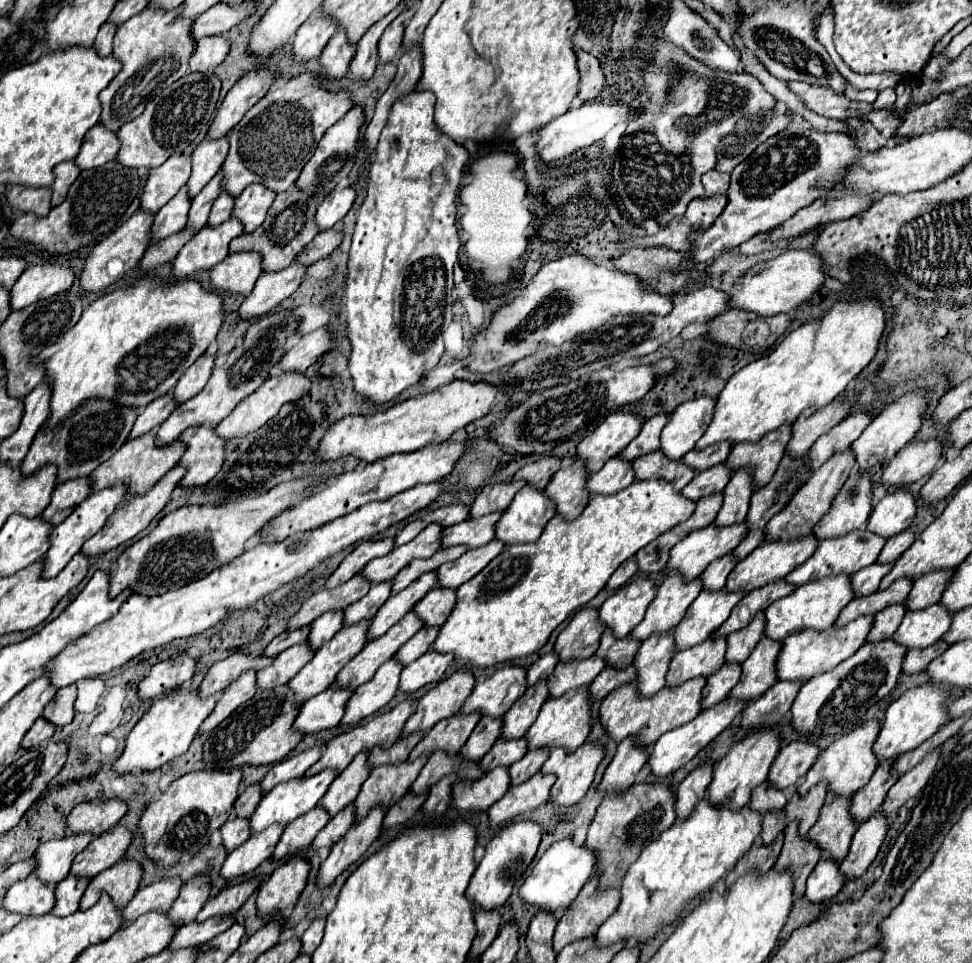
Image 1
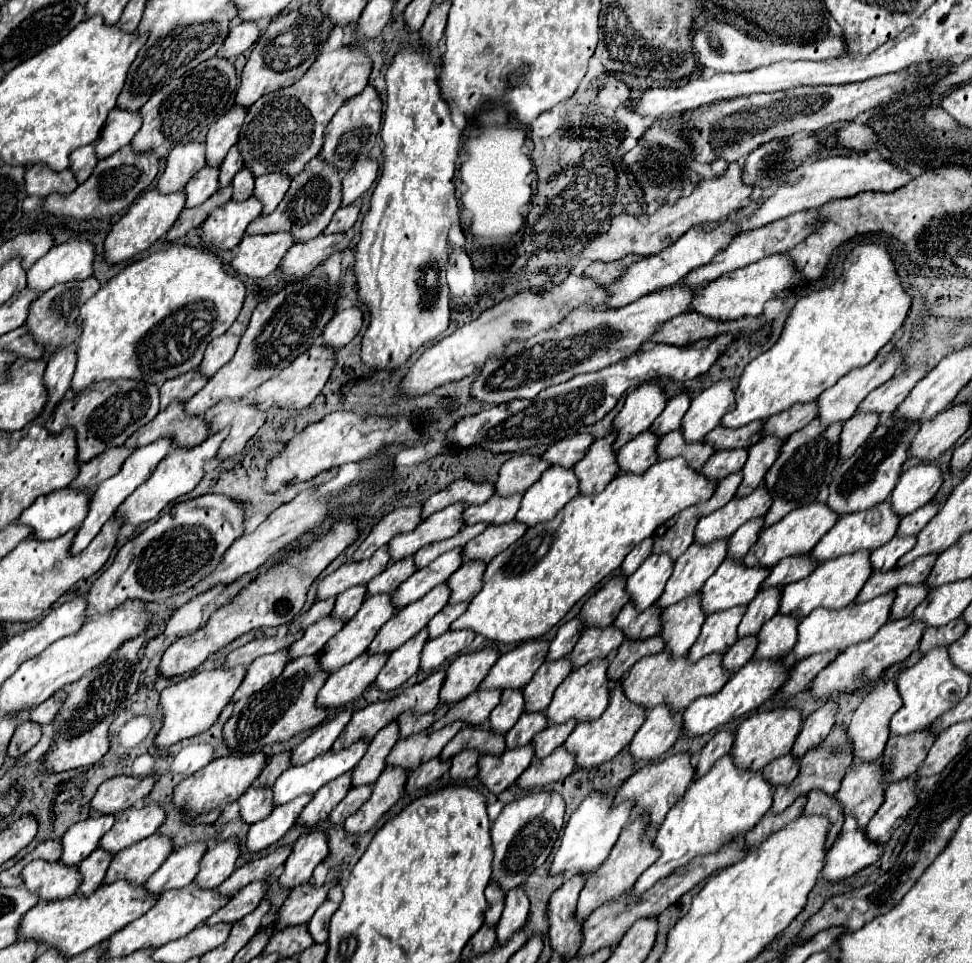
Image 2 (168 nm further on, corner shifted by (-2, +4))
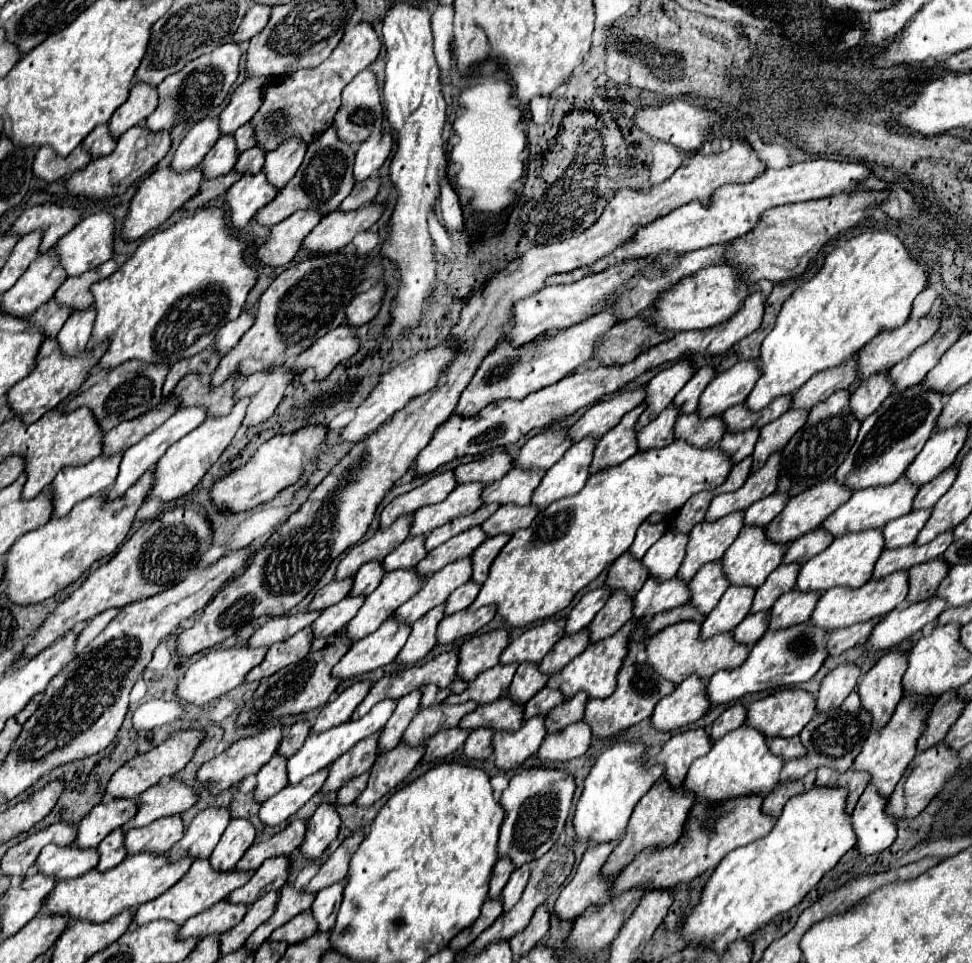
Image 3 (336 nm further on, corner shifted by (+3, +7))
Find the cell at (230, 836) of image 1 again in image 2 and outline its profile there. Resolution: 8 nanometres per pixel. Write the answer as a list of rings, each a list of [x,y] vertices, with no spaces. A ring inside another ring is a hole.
[[[250,786],[238,800],[240,804],[240,818],[246,824],[254,824],[262,818],[268,818],[272,812],[272,790],[260,790]]]

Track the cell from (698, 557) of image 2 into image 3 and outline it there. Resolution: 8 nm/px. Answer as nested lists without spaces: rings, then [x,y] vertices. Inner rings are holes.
[[[745,513],[725,515],[717,521],[701,521],[691,529],[691,539],[687,545],[687,557],[679,569],[679,579],[689,581],[697,573],[697,569],[709,561],[721,559],[721,555],[731,547],[737,539],[739,531],[745,523],[741,523]]]

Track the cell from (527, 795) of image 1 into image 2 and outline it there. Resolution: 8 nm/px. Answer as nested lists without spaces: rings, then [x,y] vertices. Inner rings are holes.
[[[564,746],[556,748],[548,758],[534,760],[528,770],[518,778],[516,786],[522,790],[530,790],[534,786],[548,786],[552,782],[564,780],[574,772],[574,756],[564,750]]]

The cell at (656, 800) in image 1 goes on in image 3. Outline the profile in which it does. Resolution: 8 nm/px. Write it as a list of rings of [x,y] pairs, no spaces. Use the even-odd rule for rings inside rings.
[[[687,729],[683,733],[673,735],[661,749],[661,753],[653,759],[655,763],[665,765],[665,779],[679,787],[681,779],[685,779],[685,771],[689,771],[693,759],[703,757],[709,747],[713,747],[711,737],[705,729]]]

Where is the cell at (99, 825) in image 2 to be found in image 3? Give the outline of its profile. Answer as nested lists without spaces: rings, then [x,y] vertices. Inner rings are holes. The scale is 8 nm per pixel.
[[[105,799],[77,825],[77,847],[97,847],[111,831],[125,825],[137,813],[137,799]]]

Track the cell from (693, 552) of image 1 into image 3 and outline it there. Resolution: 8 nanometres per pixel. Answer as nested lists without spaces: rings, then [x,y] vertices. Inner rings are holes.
[[[773,453],[767,463],[749,475],[745,485],[737,489],[735,493],[725,493],[713,499],[709,511],[707,511],[707,521],[717,521],[733,511],[745,511],[751,507],[755,501],[775,493],[777,489],[777,475],[781,471],[781,453]]]

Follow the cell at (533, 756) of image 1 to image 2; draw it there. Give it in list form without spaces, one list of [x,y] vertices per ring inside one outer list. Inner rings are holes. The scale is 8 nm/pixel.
[[[566,722],[562,726],[546,726],[542,732],[538,732],[532,740],[534,758],[542,760],[542,758],[550,756],[558,746],[564,744],[564,740],[570,736],[574,726],[576,726],[576,722]]]

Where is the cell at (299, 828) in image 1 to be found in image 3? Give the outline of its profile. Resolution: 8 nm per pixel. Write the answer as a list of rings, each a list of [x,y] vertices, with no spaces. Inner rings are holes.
[[[373,733],[365,739],[361,739],[357,745],[351,747],[351,751],[347,751],[347,755],[341,755],[341,759],[337,759],[337,763],[331,765],[329,777],[323,785],[323,793],[327,791],[337,791],[339,787],[343,787],[347,781],[351,781],[353,777],[361,775],[363,771],[369,771],[377,759],[377,743],[379,743],[379,733]]]

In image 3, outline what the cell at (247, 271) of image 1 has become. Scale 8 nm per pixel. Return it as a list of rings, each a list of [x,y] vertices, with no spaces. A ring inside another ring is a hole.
[[[303,209],[293,213],[289,219],[271,229],[271,237],[257,251],[257,259],[271,267],[287,265],[299,253],[303,239],[321,219],[323,215],[317,209]]]

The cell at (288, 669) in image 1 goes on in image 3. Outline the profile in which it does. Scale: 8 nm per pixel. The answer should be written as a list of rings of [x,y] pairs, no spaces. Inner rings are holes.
[[[347,595],[337,605],[327,607],[321,613],[321,617],[311,625],[315,637],[327,637],[327,635],[337,633],[341,627],[345,627],[357,615],[363,601],[365,601],[365,595]]]

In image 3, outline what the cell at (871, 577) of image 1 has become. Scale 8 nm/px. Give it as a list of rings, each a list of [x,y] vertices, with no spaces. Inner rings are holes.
[[[931,509],[911,511],[909,515],[903,515],[901,519],[893,519],[893,523],[887,523],[885,533],[885,547],[887,549],[899,549],[909,543],[913,543],[919,535],[919,531],[925,527],[927,519],[931,517]]]

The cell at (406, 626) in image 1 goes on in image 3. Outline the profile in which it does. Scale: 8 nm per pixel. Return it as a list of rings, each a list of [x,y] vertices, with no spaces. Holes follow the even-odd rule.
[[[471,555],[465,559],[457,559],[449,565],[445,565],[441,571],[433,573],[421,591],[417,591],[405,605],[401,605],[397,609],[397,619],[403,623],[415,623],[417,619],[421,619],[427,611],[431,611],[433,607],[441,605],[443,601],[447,601],[447,597],[463,583],[467,583],[471,579]]]

